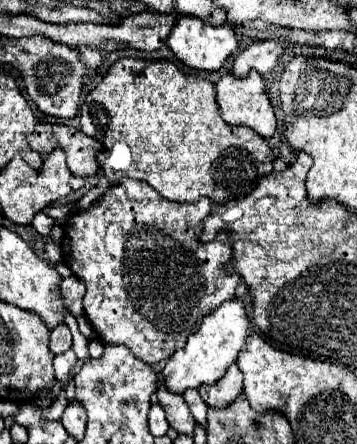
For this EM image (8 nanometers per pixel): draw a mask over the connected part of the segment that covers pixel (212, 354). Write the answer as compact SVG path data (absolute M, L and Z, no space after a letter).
M239 296L223 302L211 314L207 314L201 320L199 330L187 338L185 348L177 350L165 362L163 376L165 376L167 388L175 394L183 394L183 390L187 390L187 388L197 388L199 384L213 384L213 380L219 380L225 374L225 370L237 360L239 350L245 348L245 338L247 338L249 326L251 326L249 314L247 314L243 298L239 298Z

